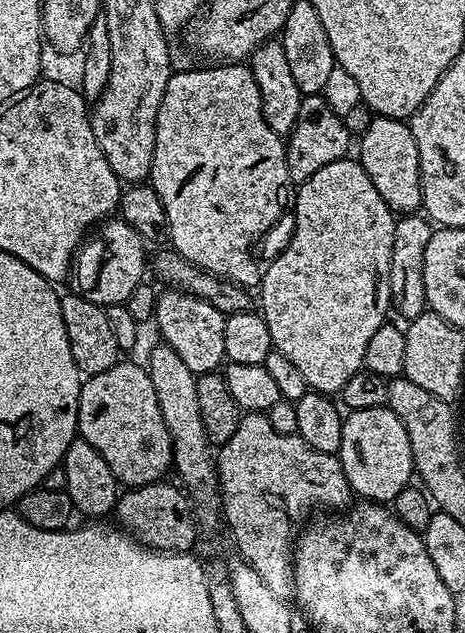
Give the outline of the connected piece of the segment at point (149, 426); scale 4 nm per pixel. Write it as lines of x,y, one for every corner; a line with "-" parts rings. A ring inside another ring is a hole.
119,362
82,381
78,399
78,436
87,440
108,462
108,470
127,489
154,484
172,468
174,447
152,390
152,378
145,367

